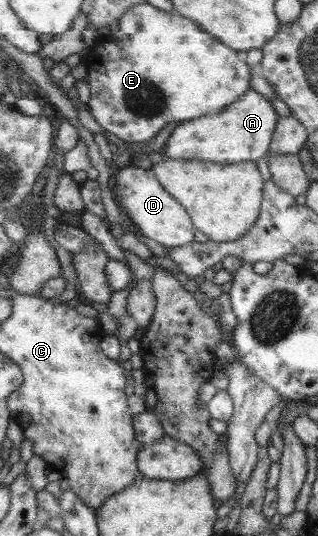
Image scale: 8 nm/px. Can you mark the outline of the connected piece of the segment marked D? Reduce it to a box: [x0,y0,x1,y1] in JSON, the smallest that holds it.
[116,166,197,248]

